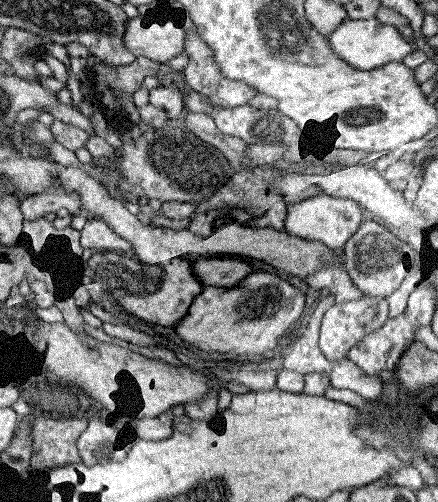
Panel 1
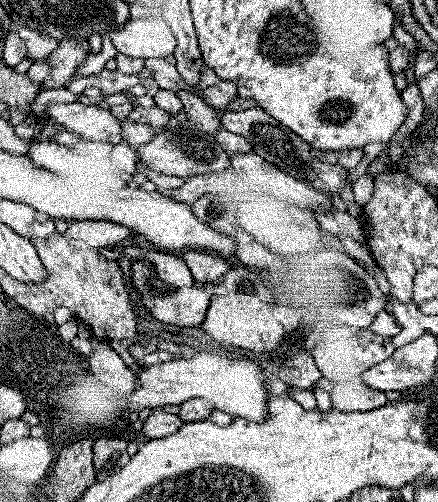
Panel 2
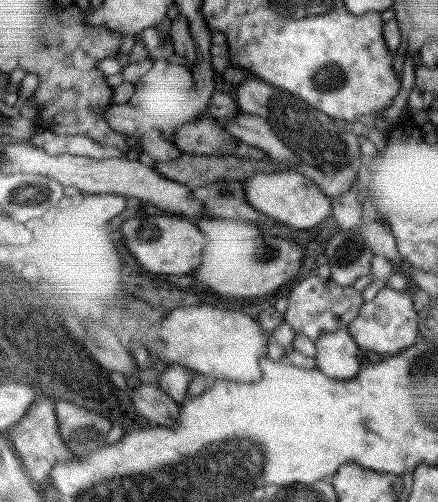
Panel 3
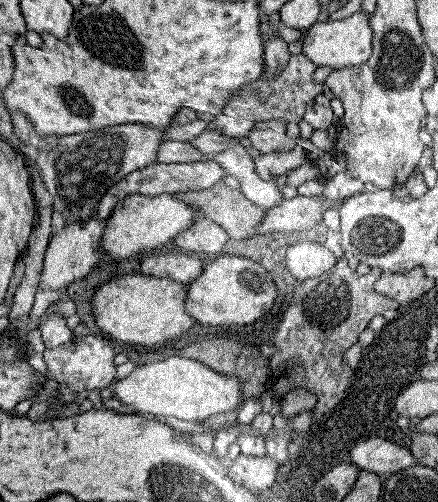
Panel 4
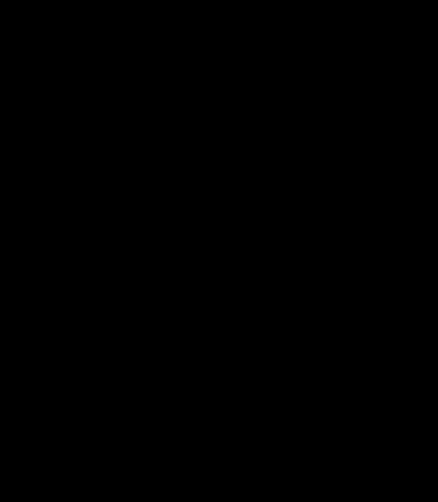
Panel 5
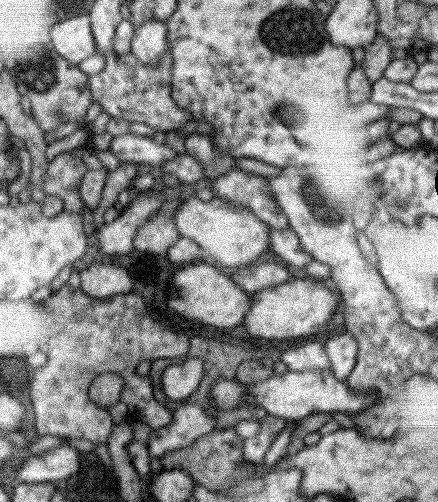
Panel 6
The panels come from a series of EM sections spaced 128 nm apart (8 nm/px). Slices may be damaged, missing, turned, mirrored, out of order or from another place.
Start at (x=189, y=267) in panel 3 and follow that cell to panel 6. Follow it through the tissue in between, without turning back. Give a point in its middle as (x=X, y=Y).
(x=200, y=294)

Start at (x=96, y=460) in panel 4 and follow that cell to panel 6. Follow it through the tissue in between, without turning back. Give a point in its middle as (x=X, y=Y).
(x=375, y=475)

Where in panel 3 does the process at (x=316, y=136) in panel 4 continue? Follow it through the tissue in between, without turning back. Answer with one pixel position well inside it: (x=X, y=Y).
(x=122, y=94)

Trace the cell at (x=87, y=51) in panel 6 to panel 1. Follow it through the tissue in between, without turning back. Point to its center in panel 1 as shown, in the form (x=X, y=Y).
(x=160, y=37)

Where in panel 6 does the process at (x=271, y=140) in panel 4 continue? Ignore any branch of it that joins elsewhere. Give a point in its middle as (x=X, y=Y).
(x=120, y=180)

